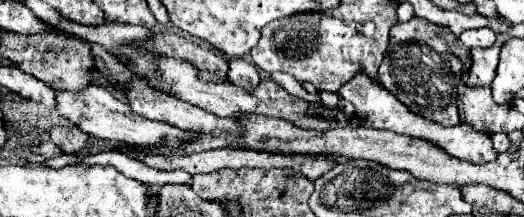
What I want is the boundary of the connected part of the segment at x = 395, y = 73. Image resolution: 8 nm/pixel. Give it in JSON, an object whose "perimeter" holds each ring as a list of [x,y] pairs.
{"perimeter":[[[414,16],[410,22],[398,22],[390,30],[390,46],[378,70],[378,78],[382,86],[392,92],[410,112],[442,126],[456,126],[460,124],[456,86],[462,78],[464,64],[436,32],[438,26],[426,22],[424,18]]]}

